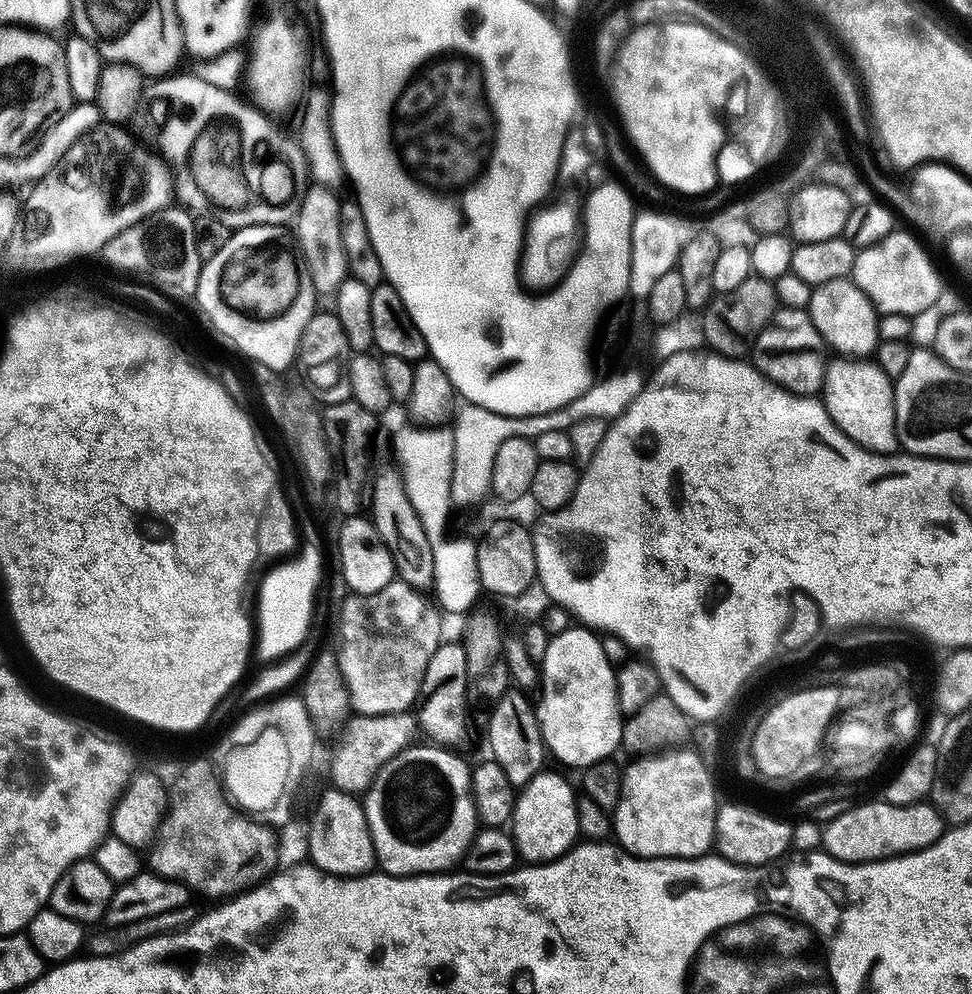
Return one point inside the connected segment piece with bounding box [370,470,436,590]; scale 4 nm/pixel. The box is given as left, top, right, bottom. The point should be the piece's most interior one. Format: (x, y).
(394, 518)

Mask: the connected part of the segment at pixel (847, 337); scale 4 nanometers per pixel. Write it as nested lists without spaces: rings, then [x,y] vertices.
[[[851,278],[815,285],[806,311],[825,345],[831,351],[832,348],[836,351],[833,353],[844,358],[868,358],[875,353],[876,346],[881,341],[878,334],[878,313],[870,298],[858,290]]]

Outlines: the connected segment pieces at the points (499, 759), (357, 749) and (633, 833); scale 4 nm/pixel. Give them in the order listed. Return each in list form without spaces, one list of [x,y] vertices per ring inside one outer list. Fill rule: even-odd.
[[[520,690],[505,692],[499,700],[491,705],[492,717],[488,720],[488,748],[492,751],[489,752],[491,759],[495,760],[498,766],[502,766],[502,770],[506,770],[506,778],[510,778],[510,782],[517,786],[529,784],[545,767],[546,749],[540,733],[540,723],[536,717],[533,701],[528,701],[526,697],[528,696]]]
[[[411,711],[382,714],[381,716],[353,715],[348,722],[344,740],[332,756],[331,783],[353,794],[363,794],[374,782],[378,770],[390,762],[403,748],[413,743],[412,735],[417,735],[418,720]]]
[[[666,750],[661,754],[645,755],[633,759],[632,765],[623,769],[621,798],[614,809],[614,840],[632,856],[645,860],[690,860],[705,855],[713,847],[716,838],[716,784],[696,752]]]

